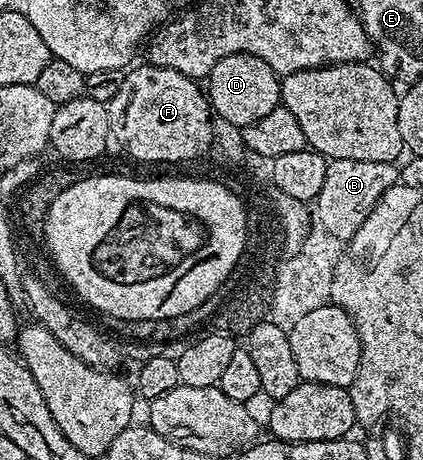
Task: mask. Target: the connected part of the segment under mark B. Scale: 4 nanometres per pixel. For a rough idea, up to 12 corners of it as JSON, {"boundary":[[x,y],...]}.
{"boundary":[[327,161],[321,229],[349,243],[399,181],[393,162]]}

